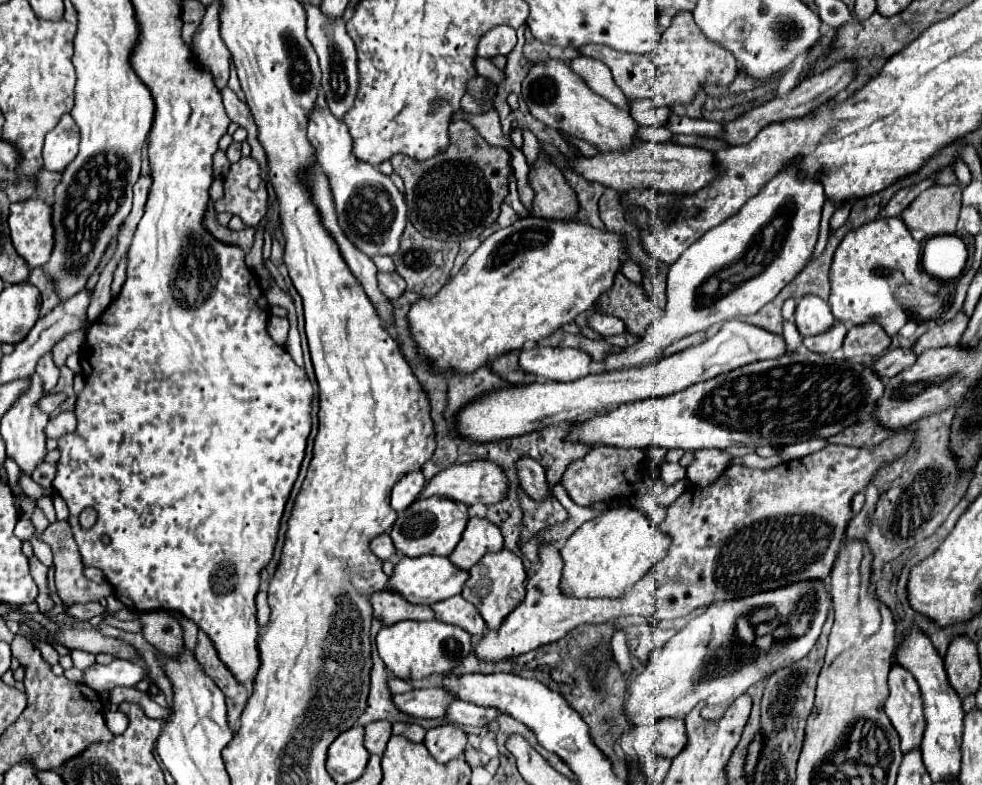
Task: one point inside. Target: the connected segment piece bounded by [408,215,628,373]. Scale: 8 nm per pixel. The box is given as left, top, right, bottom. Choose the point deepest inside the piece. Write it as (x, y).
(523, 282)

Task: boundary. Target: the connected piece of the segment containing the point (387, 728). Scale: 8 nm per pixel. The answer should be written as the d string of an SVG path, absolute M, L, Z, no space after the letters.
M374 721L374 723L368 723L364 729L366 729L366 735L364 735L366 749L374 755L382 755L392 735L390 721Z

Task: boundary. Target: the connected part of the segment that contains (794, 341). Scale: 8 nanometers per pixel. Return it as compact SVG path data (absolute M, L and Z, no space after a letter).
M784 321L784 333L782 333L782 335L784 335L786 343L788 343L788 353L796 351L796 347L798 347L798 343L800 343L800 333L798 333L796 325L790 323L790 321Z

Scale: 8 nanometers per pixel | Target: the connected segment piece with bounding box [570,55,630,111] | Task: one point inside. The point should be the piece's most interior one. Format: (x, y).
(596, 75)

